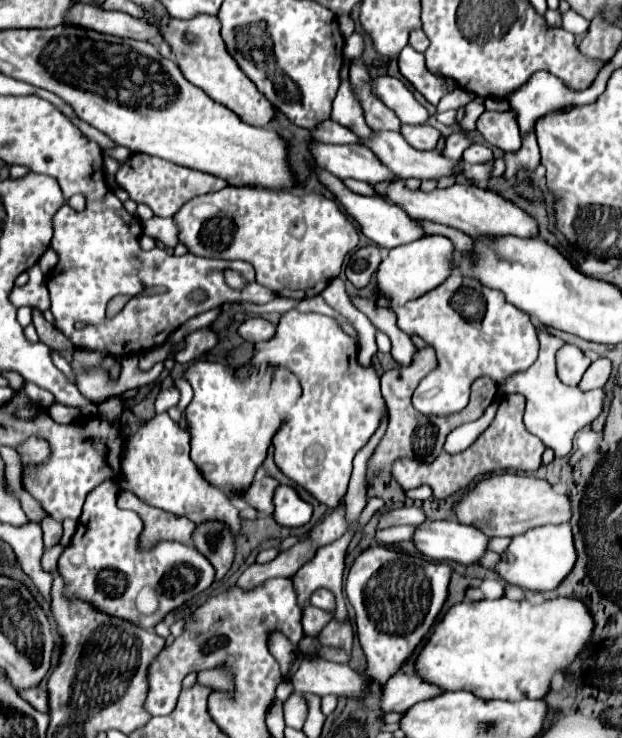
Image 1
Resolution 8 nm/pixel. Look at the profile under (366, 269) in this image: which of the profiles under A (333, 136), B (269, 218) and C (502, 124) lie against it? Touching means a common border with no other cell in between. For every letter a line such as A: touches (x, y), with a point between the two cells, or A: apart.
A: apart
B: touches (346, 260)
C: apart

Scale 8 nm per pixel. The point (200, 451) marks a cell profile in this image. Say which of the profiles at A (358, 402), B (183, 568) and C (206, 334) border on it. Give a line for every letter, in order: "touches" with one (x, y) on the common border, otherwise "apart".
A: touches (275, 368)
B: apart
C: touches (194, 361)

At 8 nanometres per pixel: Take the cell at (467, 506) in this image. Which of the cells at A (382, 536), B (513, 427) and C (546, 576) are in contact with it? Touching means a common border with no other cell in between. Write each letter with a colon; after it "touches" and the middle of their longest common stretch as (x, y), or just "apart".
A: apart
B: touches (495, 473)
C: touches (540, 525)

